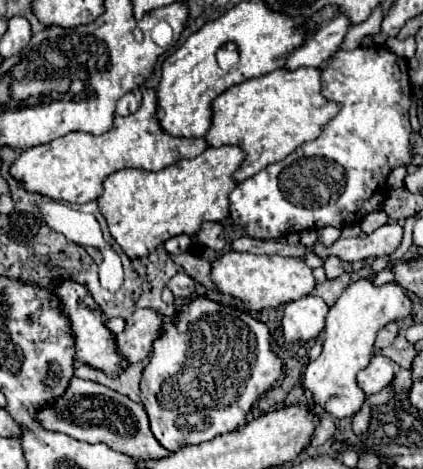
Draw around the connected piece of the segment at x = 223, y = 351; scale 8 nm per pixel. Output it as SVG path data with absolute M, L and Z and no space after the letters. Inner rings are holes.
M197 296L189 300L181 312L177 312L177 322L167 326L163 336L155 340L151 362L143 370L141 400L149 414L153 436L163 448L173 452L179 446L201 444L219 434L233 432L239 424L245 424L253 402L279 380L281 368L279 356L271 352L271 336L265 324L241 310L221 306L207 298Z

